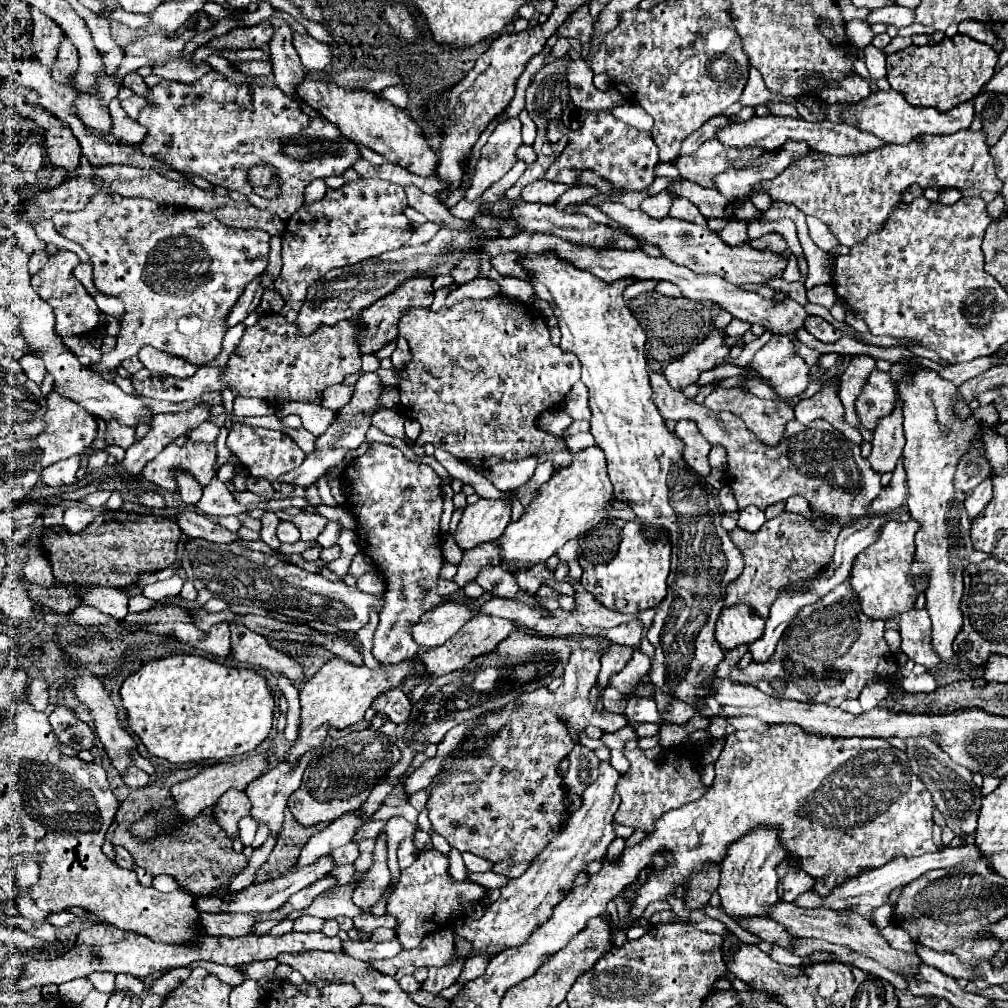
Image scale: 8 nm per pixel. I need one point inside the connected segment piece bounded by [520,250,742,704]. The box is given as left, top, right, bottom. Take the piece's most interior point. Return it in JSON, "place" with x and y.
{"place":[645,464]}

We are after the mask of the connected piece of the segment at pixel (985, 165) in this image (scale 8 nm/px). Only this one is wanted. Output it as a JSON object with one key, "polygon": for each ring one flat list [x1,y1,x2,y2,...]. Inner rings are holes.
{"polygon":[[958,130,948,136,932,136,932,134,922,134,914,138,910,144,900,146,900,144,884,144,872,152,866,154,852,154,852,156,830,156,822,152,808,152,804,158,794,160,782,174,778,174,772,180,764,180,754,186,754,192,764,190,770,194,772,200,788,202,800,208,808,216,816,216,822,220,830,232,836,236,836,240,848,248,860,244,866,240,866,236,878,232,888,216,894,212,894,208,902,202,902,194,906,188,912,184,918,184,922,188,978,188,980,191,994,192,998,194,1002,190,1002,180,998,180,994,172,994,160,988,154,986,146,986,134,984,132,974,132,974,130]]}

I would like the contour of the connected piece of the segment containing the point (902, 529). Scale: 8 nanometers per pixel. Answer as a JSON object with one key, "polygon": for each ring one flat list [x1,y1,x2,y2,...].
{"polygon":[[890,520,882,526,878,540,856,556,850,576,848,576,850,578,848,584,852,586,858,598,858,604,868,618,890,620,914,608,918,588,914,588,914,584,906,580,906,568,910,566,910,560,914,556,916,530,918,530,918,524,914,524,914,520,908,520,908,522]]}

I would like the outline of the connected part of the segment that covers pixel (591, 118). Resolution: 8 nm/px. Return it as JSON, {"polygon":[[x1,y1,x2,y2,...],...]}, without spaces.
{"polygon":[[596,112,588,114,582,128,576,132,570,132,564,128,548,128,548,140,558,142,560,138,568,136,568,146,558,156,558,160,548,168,546,180,550,182,562,182,562,184,576,184,578,174,584,168,594,170,604,180,612,182,616,190,628,192,628,190,644,190,654,180,654,164,658,162,658,146,652,140,650,132,636,130,628,126,626,122,614,118,610,112]]}

